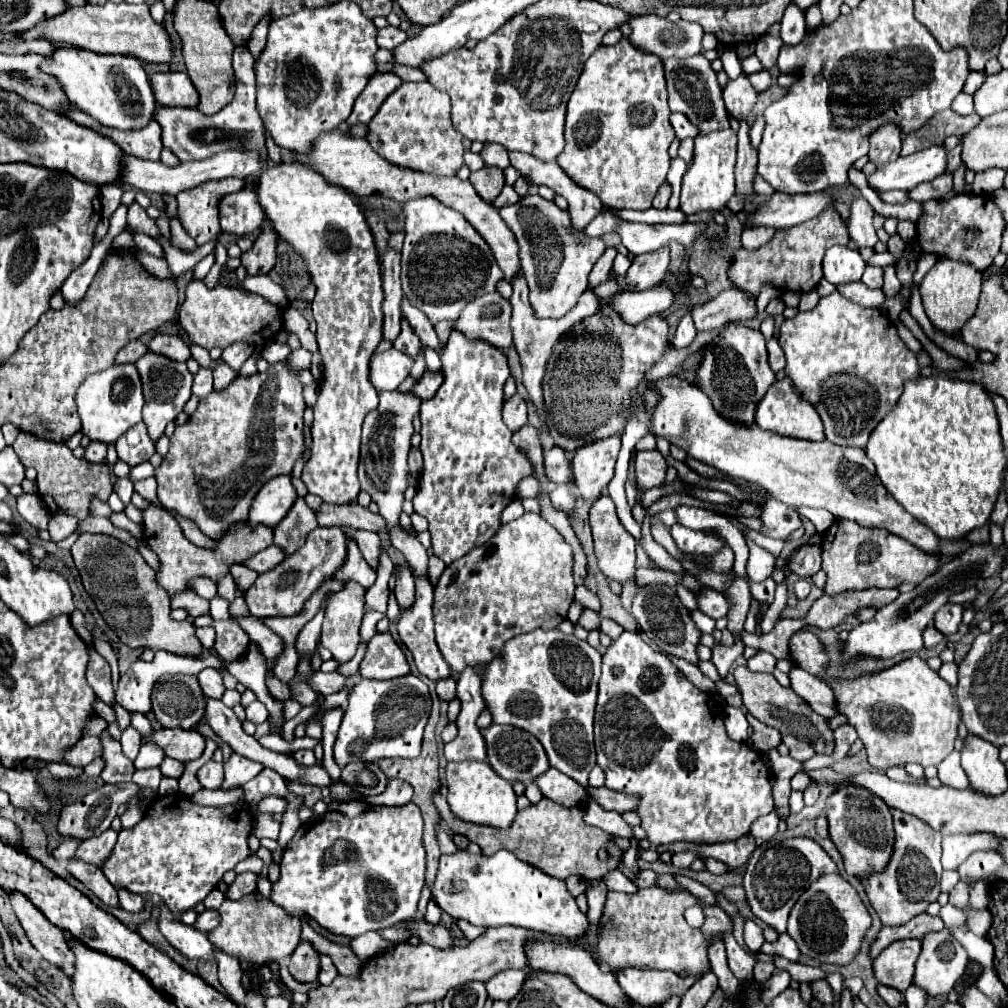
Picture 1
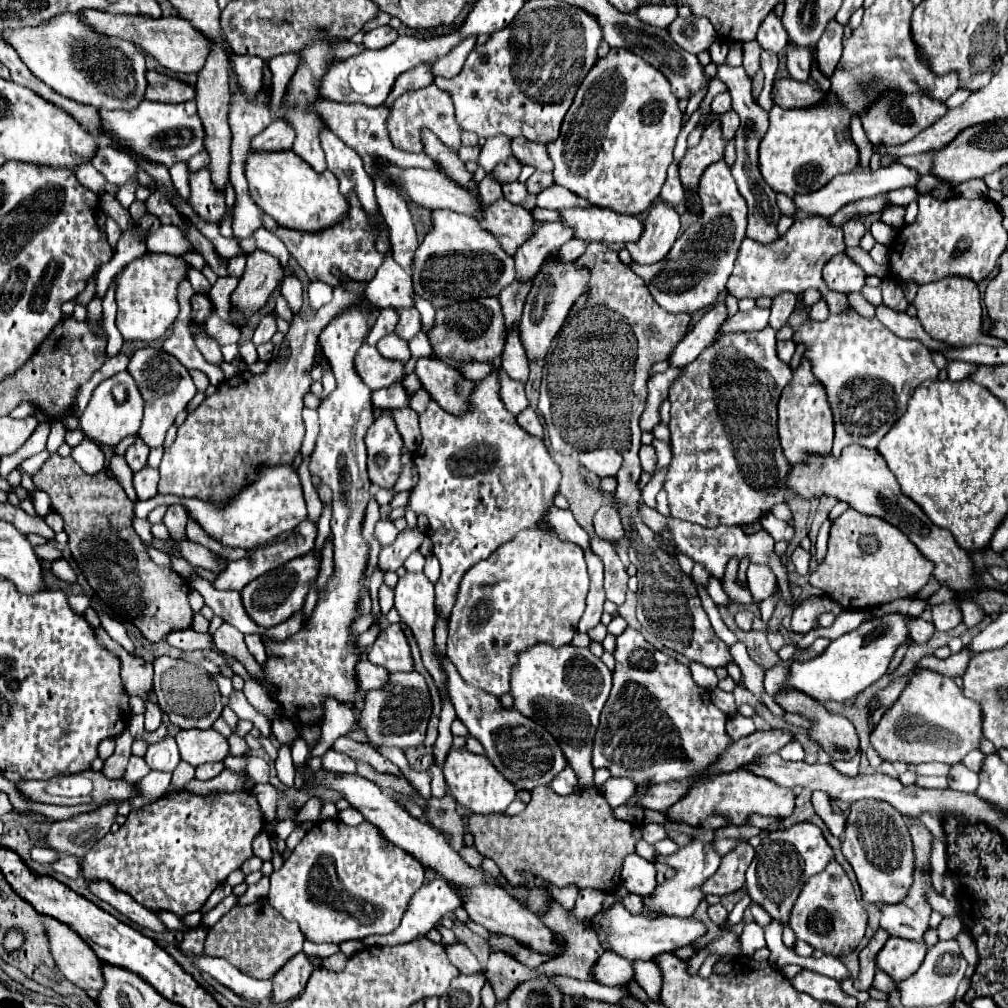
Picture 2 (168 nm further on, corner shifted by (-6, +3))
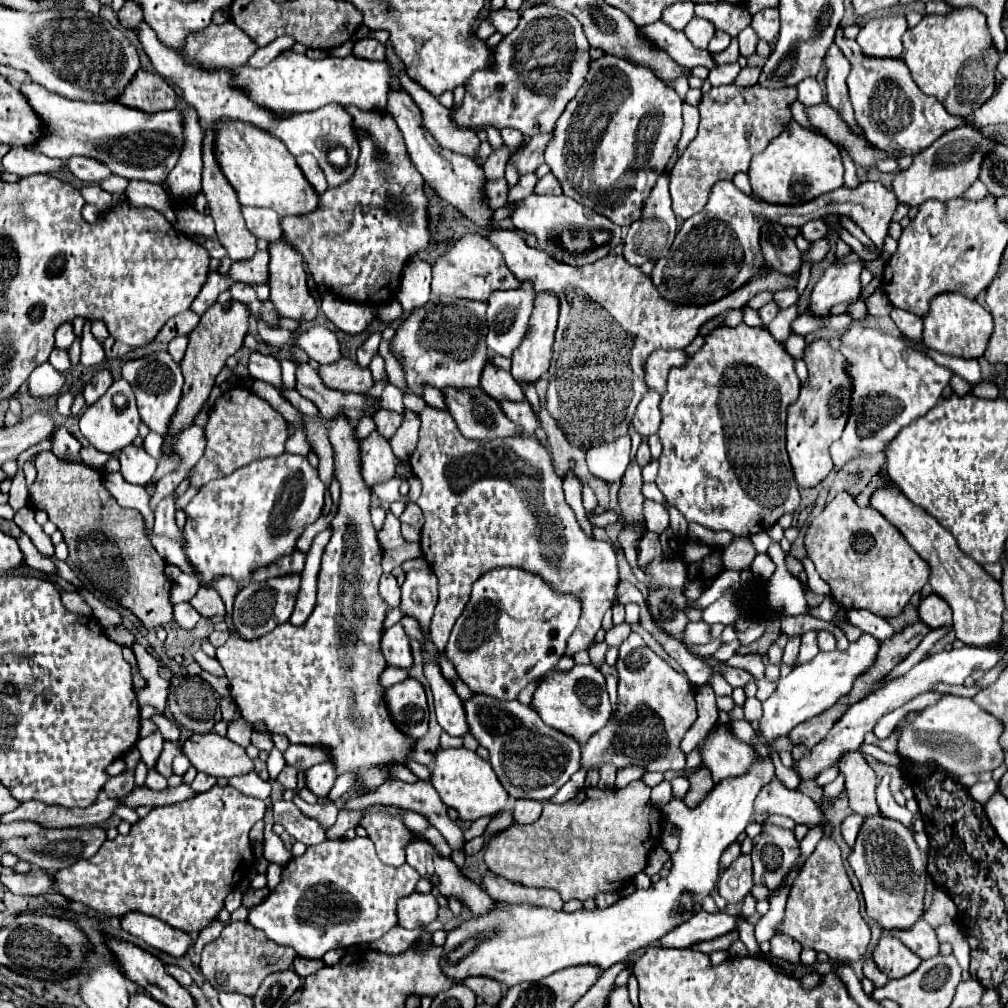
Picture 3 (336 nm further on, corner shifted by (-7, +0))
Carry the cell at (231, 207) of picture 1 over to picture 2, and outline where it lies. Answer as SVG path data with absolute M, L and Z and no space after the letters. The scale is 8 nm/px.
M349 193L347 199L349 199L349 205L351 205L351 211L349 211L347 219L343 223L337 223L335 227L329 227L327 231L315 233L315 235L301 233L301 231L289 231L289 229L279 227L271 217L267 217L267 215L261 217L263 227L267 231L275 233L287 245L289 253L307 271L311 281L319 279L319 281L329 283L331 287L337 287L339 279L331 275L333 267L337 267L341 273L349 275L355 281L369 281L369 279L373 279L375 271L379 269L379 265L383 261L383 257L375 249L375 231L373 231L373 225L369 221L369 215L363 211L359 199L353 193Z

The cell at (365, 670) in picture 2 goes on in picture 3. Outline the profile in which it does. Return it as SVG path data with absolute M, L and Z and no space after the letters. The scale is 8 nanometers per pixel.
M388 666L388 668L384 670L384 674L382 674L380 682L382 682L382 686L384 686L384 688L390 688L392 684L398 684L398 682L402 682L402 680L406 680L406 678L408 678L408 670Z

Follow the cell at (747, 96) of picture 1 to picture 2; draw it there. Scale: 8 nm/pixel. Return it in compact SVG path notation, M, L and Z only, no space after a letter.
M757 41L743 43L743 67L751 79L759 71L759 53L761 53L761 47Z

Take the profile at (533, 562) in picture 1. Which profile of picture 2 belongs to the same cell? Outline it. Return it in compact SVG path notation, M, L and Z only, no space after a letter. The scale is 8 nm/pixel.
M545 529L519 531L509 543L503 543L489 559L475 563L461 579L457 601L449 617L447 657L457 667L459 675L471 687L481 687L497 697L509 691L509 673L517 663L517 653L533 643L551 643L555 647L571 643L577 623L585 611L585 595L589 591L589 575L583 549L567 539Z

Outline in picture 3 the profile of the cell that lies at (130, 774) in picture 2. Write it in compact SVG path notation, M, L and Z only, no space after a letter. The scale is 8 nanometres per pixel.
M148 770L148 776L146 776L146 786L150 788L150 790L166 790L168 788L168 782L166 782L166 778L162 776L162 774L158 774L156 770Z

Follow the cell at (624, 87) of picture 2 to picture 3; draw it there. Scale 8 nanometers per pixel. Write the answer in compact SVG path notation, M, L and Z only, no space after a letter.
M600 56L590 62L586 82L558 118L554 138L546 148L546 164L560 180L566 196L576 198L598 214L606 214L606 218L618 226L630 226L638 220L644 200L650 196L656 180L666 170L680 140L680 130L682 100L674 88L664 86L664 82L644 66L632 66L614 56Z

